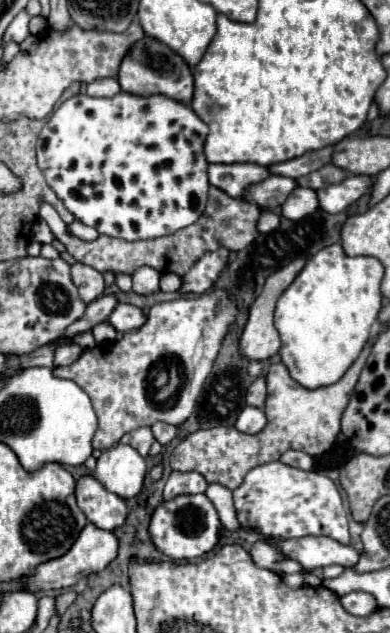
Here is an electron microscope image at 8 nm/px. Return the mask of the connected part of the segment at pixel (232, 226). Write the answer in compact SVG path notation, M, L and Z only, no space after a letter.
M210 187L208 205L206 205L206 211L202 213L202 217L194 225L184 227L182 231L178 231L174 235L148 239L148 241L124 241L124 239L100 235L98 239L86 243L84 239L78 239L76 235L70 235L70 231L66 231L66 223L60 219L58 211L52 205L42 203L42 207L40 207L40 219L44 219L48 223L54 237L60 243L64 243L66 251L76 261L82 261L100 273L112 271L114 275L120 275L120 273L134 275L136 269L148 265L160 273L176 273L178 277L184 277L190 271L190 267L204 253L216 251L220 247L226 247L228 251L240 251L240 249L248 247L260 235L258 227L256 227L260 215L262 215L262 209L256 203L250 203L246 199L234 199L218 187Z

